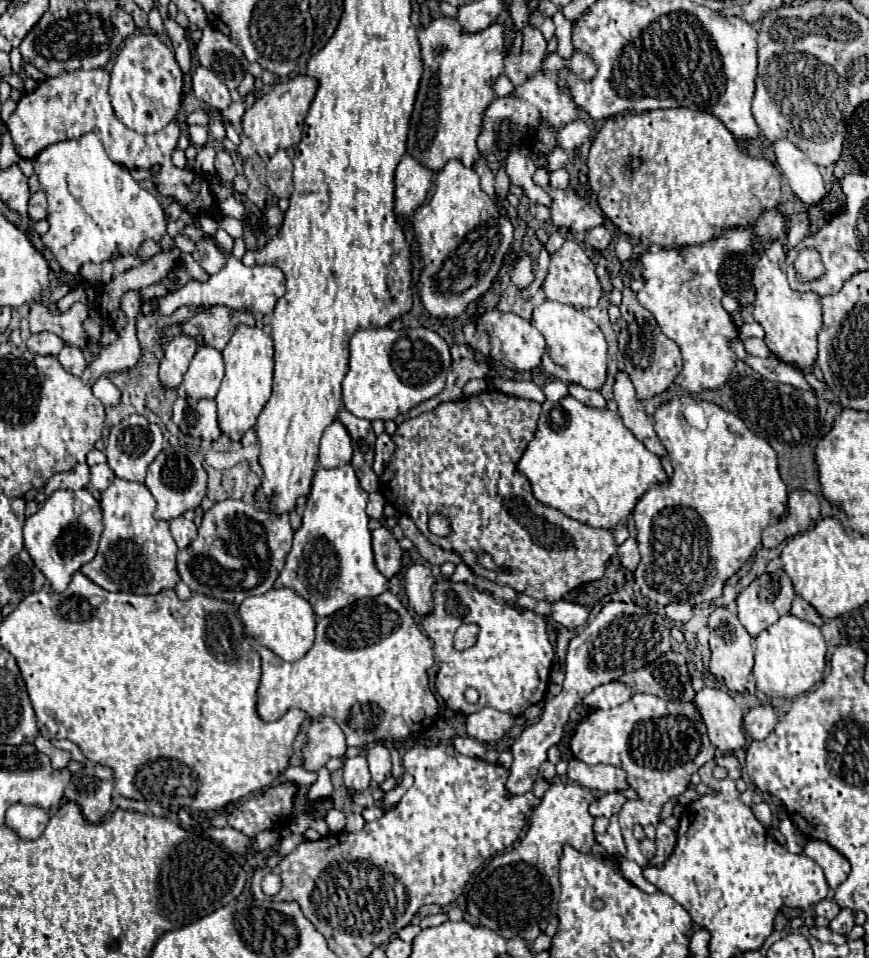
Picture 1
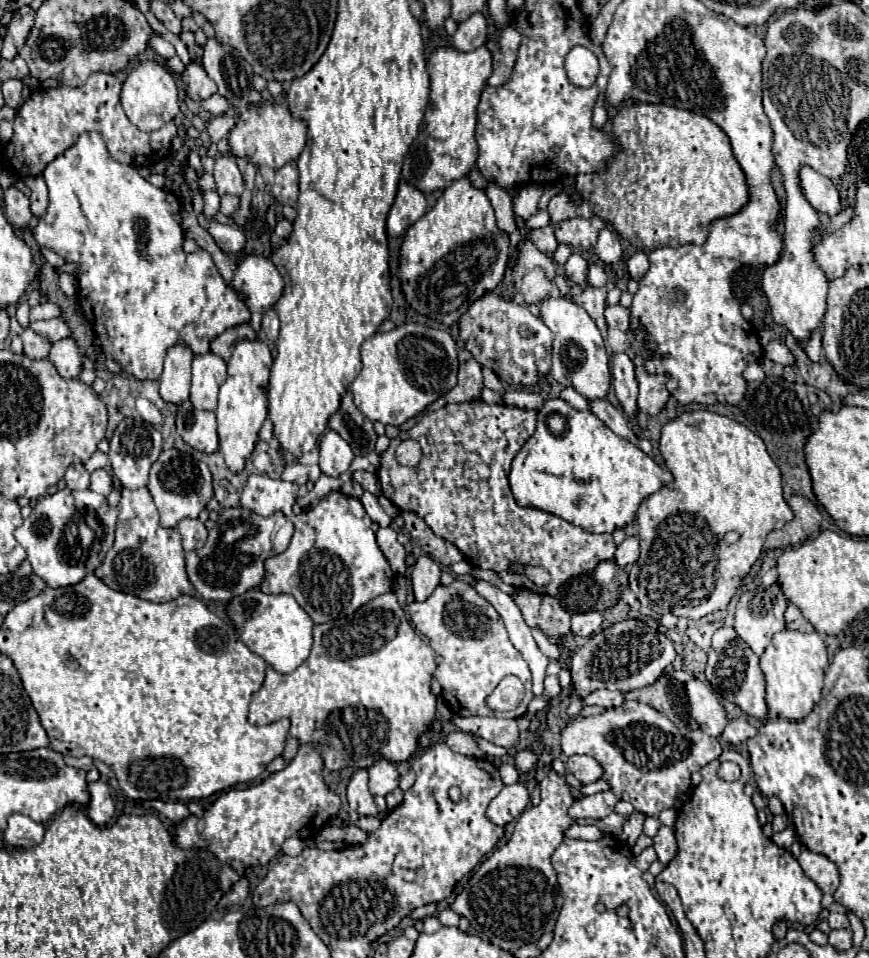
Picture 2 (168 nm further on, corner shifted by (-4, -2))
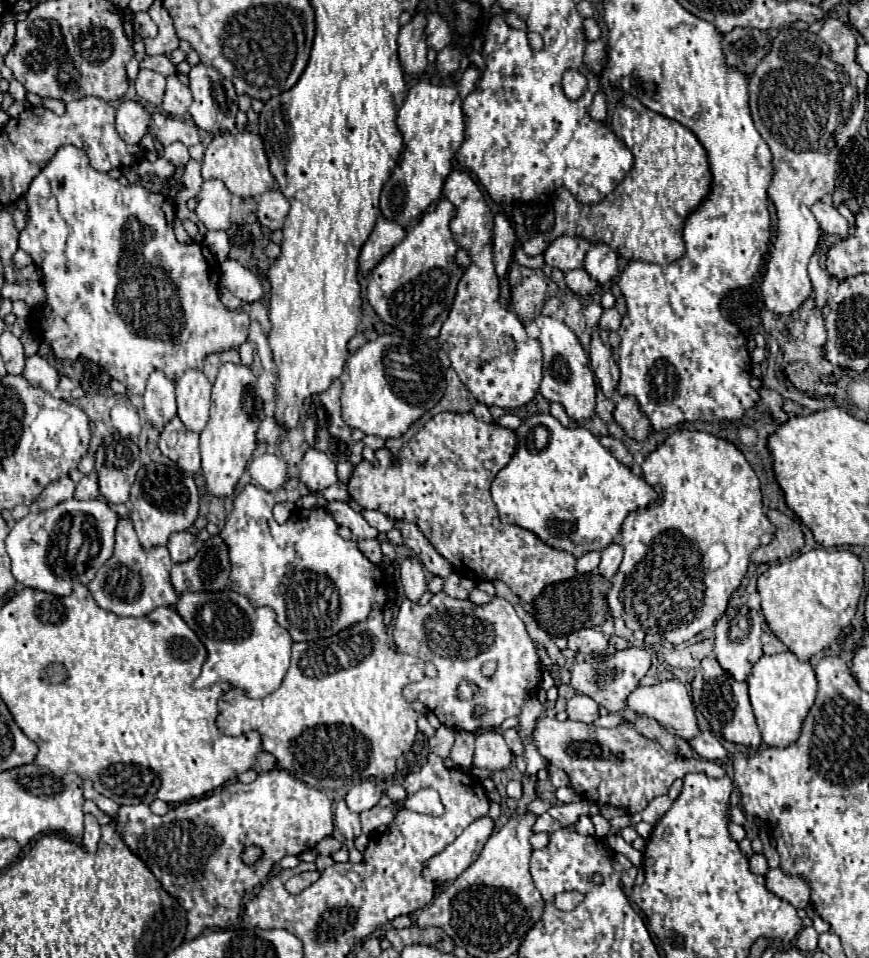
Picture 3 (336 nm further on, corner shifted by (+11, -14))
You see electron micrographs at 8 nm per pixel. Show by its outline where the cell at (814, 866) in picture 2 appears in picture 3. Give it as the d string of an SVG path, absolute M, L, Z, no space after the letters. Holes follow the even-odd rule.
M775 868L765 874L765 884L775 896L793 904L795 908L809 906L809 884L803 878L787 876L781 872L781 868Z

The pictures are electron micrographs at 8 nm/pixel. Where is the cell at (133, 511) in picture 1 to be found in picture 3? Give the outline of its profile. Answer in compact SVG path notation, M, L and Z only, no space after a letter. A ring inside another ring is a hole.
M119 518L115 554L109 558L109 562L105 562L105 566L97 572L87 588L93 594L95 602L109 612L115 612L119 616L145 616L159 606L173 606L177 602L177 594L169 580L171 566L173 564L167 548L157 546L145 550L137 540L133 524L125 518Z

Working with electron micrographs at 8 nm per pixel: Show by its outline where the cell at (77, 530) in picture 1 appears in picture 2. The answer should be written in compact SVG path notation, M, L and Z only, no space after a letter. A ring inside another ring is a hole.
M64 488L38 500L32 514L14 532L14 536L28 552L34 572L50 588L64 588L78 584L88 572L94 572L102 564L108 548L114 542L116 516L116 510L108 506L104 496L92 490L74 492Z

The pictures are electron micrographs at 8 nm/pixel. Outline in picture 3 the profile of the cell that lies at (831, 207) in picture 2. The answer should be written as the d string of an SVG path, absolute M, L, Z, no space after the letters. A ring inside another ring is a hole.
M817 202L817 204L813 204L811 210L813 210L813 214L815 214L815 218L817 218L817 222L825 234L837 234L839 238L849 236L849 224L837 212L835 206L829 206L825 202Z

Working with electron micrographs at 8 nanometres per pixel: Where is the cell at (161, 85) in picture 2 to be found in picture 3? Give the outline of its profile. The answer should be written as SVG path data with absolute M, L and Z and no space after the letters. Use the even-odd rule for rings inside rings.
M123 102L117 110L117 134L127 144L139 144L139 140L147 134L149 112L139 102Z

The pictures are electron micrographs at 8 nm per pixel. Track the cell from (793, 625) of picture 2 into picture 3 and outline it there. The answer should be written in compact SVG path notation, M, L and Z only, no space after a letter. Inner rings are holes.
M765 628L763 630L763 636L761 636L761 642L763 642L763 652L765 654L769 654L769 656L773 656L773 654L779 654L779 652L785 652L787 650L787 646L769 630L769 628Z

